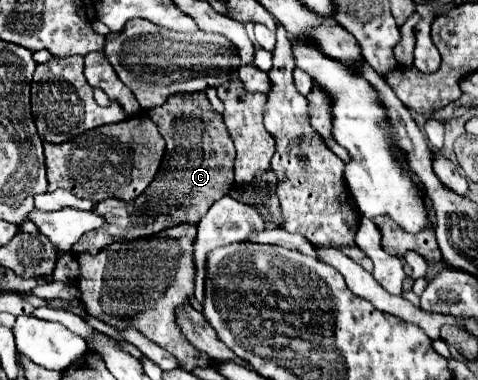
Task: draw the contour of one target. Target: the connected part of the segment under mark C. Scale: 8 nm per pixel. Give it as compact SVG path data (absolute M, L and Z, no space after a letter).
M204 91L180 93L180 95L176 93L174 97L166 99L166 105L160 105L158 109L150 109L148 115L160 127L158 131L164 135L166 141L166 153L158 169L158 175L146 187L146 191L132 201L122 201L114 197L100 201L94 207L94 211L110 219L108 223L110 227L86 233L72 247L72 253L82 253L82 251L96 253L106 245L106 241L114 243L114 241L144 239L174 225L182 225L182 223L196 225L200 217L214 205L214 201L218 201L228 193L234 181L232 167L234 167L236 149L226 131L222 115L214 111Z

